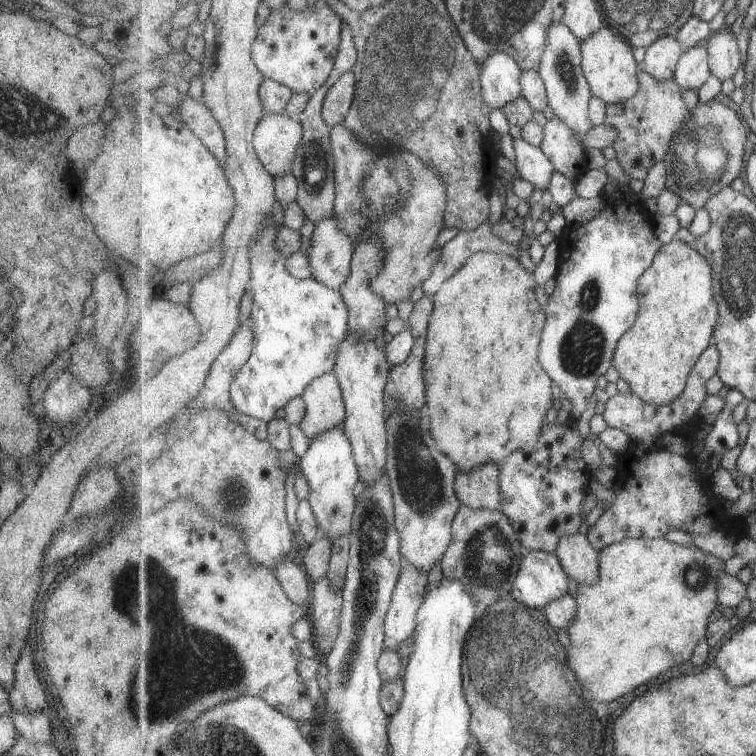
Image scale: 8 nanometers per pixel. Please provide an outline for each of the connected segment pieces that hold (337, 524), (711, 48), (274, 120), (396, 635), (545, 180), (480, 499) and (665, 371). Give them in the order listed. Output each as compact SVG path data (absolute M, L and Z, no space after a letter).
M344 426L321 433L311 439L309 450L302 456L298 469L307 477L310 484L308 499L311 501L320 532L332 540L352 533L352 520L357 510L360 470L353 454L352 442L344 431Z
M722 28L712 33L705 45L710 54L712 74L722 81L732 79L741 64L741 50L729 29Z
M266 113L257 125L254 145L265 168L275 177L294 170L297 148L304 139L304 126L283 113Z
M405 561L399 582L396 584L392 606L385 623L384 646L396 653L401 644L414 634L417 628L417 613L424 603L429 574Z
M523 138L513 139L513 146L520 177L529 181L535 189L549 189L556 168L542 147L533 146Z
M495 463L481 465L470 473L459 471L456 478L456 491L462 504L472 509L501 511L501 471L501 467Z
M673 238L656 254L651 267L640 278L640 312L633 328L626 332L614 355L614 368L631 385L635 394L645 402L661 406L678 399L687 386L693 367L700 356L713 344L716 324L720 322L720 309L713 288L712 266L696 248Z

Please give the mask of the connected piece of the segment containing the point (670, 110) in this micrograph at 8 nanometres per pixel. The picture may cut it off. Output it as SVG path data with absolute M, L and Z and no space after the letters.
M643 70L639 74L640 87L636 95L620 103L606 104L604 122L618 130L613 144L616 159L630 178L645 180L649 171L658 162L668 159L676 132L685 124L692 112L683 100L683 89L677 81L662 81Z

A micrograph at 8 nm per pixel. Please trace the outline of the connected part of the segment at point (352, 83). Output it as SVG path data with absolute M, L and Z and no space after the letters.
M353 67L343 73L336 82L330 86L325 102L323 103L323 116L327 126L344 124L356 95L356 76Z

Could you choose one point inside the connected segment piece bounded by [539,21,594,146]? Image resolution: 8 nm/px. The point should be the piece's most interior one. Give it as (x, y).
(569, 91)

